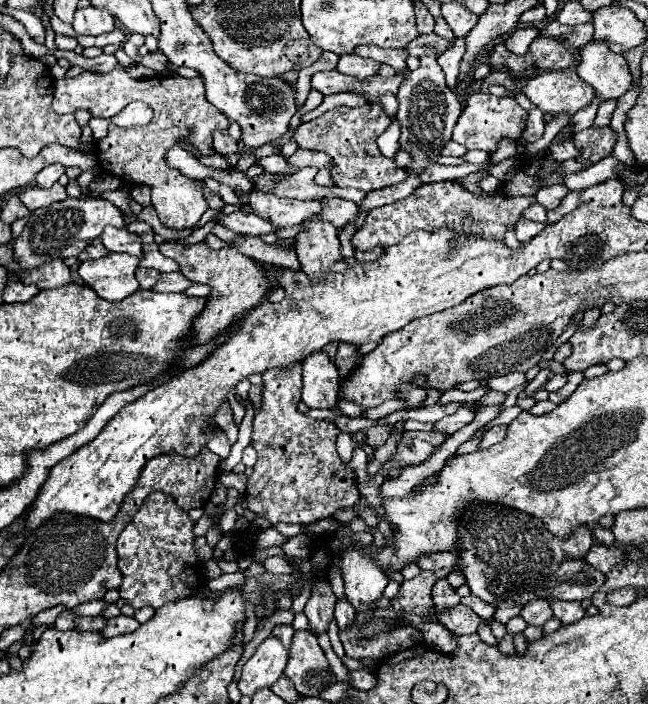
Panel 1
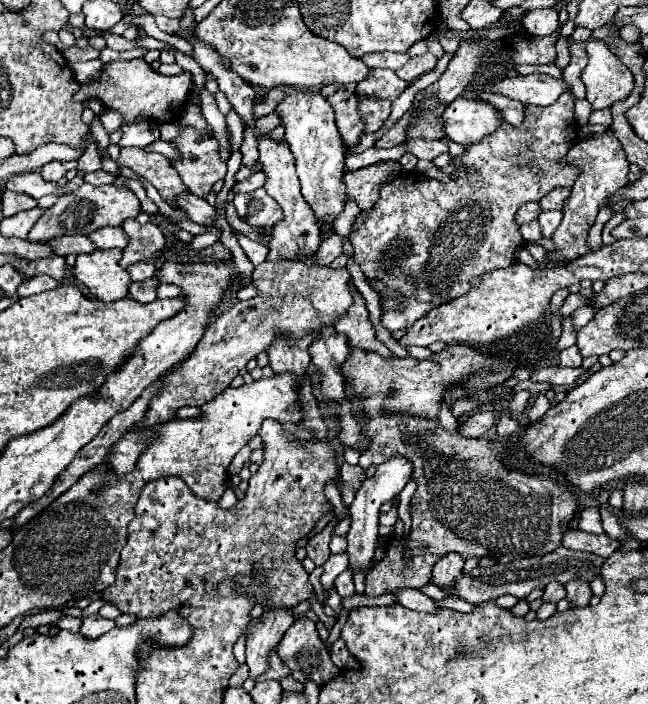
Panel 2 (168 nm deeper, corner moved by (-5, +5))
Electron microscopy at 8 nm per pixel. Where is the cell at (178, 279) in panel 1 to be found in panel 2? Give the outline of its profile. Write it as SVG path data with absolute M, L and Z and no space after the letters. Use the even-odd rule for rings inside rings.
M152 277L152 279L146 279L146 281L140 281L140 283L130 283L128 287L128 297L138 301L138 303L152 303L156 299L156 287L160 283Z

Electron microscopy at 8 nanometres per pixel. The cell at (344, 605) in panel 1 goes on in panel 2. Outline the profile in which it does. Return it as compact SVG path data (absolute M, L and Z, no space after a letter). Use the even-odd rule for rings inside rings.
M350 569L342 571L342 573L336 577L334 585L336 585L336 591L340 593L340 597L352 597L352 595L356 593L356 591L354 591L354 581L352 581Z

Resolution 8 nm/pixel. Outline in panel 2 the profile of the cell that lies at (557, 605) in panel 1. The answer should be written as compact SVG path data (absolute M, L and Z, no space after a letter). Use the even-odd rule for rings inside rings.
M572 579L566 583L566 599L576 605L576 607L586 607L590 603L590 597L592 597L592 589L590 589L590 583L586 581L580 581L580 579Z

